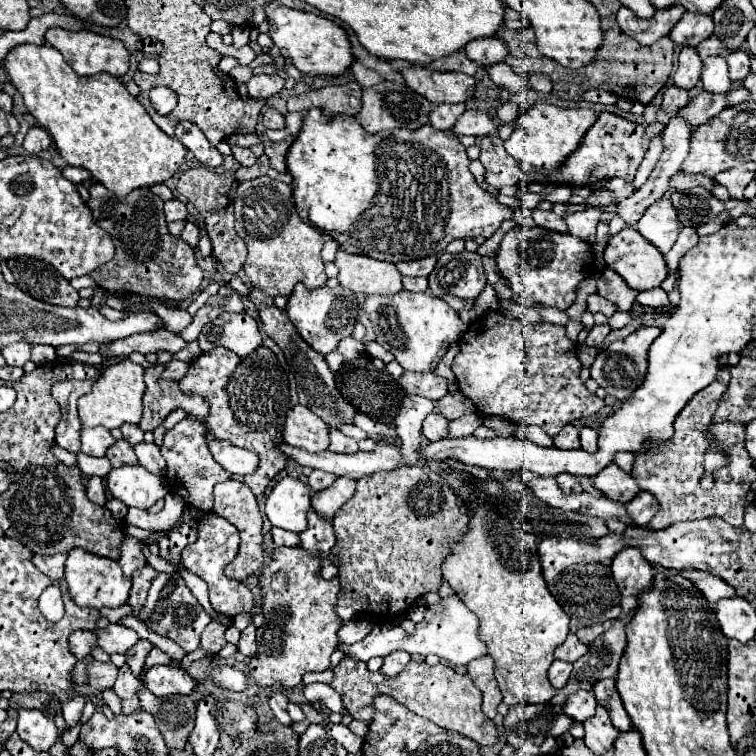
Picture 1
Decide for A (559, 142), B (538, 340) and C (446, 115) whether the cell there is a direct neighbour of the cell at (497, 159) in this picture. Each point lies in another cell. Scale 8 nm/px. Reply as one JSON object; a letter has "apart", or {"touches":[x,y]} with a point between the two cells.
{"A":{"touches":[511,155]},"B":"apart","C":"apart"}

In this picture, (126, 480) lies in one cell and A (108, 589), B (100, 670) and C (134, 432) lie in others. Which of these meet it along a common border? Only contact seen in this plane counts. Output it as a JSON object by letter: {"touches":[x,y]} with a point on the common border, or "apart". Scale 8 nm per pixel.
{"A":"apart","B":"apart","C":"apart"}

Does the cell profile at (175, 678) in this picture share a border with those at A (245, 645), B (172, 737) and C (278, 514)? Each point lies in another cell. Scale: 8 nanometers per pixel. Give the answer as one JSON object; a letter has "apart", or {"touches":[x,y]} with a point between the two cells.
{"A":"apart","B":{"touches":[151,692]},"C":"apart"}

